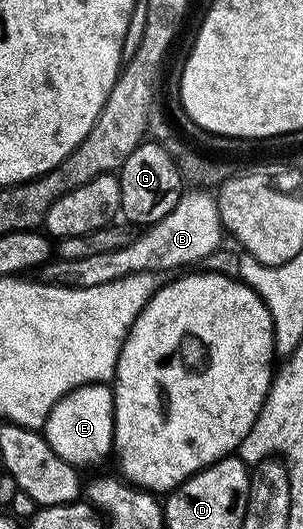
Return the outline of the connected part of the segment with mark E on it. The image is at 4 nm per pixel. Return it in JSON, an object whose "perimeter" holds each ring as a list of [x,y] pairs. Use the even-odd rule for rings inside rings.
{"perimeter":[[[108,384],[72,389],[51,407],[43,430],[45,442],[67,463],[78,467],[97,465],[113,453],[113,391]]]}

